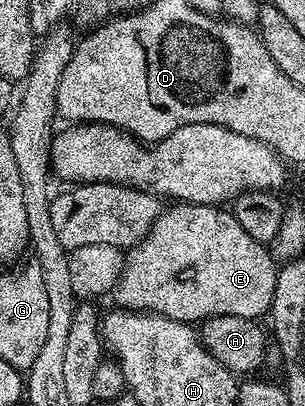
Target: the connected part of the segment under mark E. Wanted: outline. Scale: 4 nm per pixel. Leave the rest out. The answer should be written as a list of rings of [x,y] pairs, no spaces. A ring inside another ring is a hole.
[[[173,203],[169,209],[162,212],[161,217],[153,224],[153,230],[146,235],[139,244],[134,245],[131,252],[125,259],[125,270],[115,286],[117,293],[116,304],[120,308],[130,310],[134,313],[158,313],[164,317],[170,317],[176,321],[186,323],[200,323],[206,321],[209,317],[218,317],[219,315],[235,315],[236,317],[252,317],[261,319],[268,314],[269,308],[273,306],[273,296],[275,295],[275,283],[277,282],[277,273],[279,270],[278,263],[273,262],[274,254],[268,253],[266,246],[262,242],[251,239],[243,227],[233,218],[232,212],[228,208],[218,207],[215,205],[191,205],[188,203]]]

